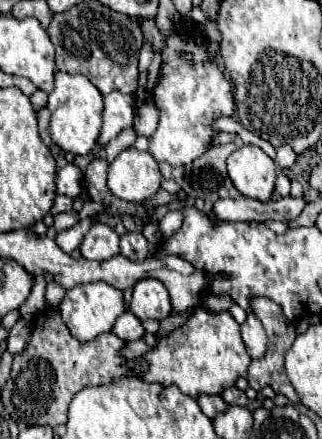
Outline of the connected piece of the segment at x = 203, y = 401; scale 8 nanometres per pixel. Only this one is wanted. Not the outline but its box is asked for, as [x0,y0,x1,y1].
[196,394,226,418]

